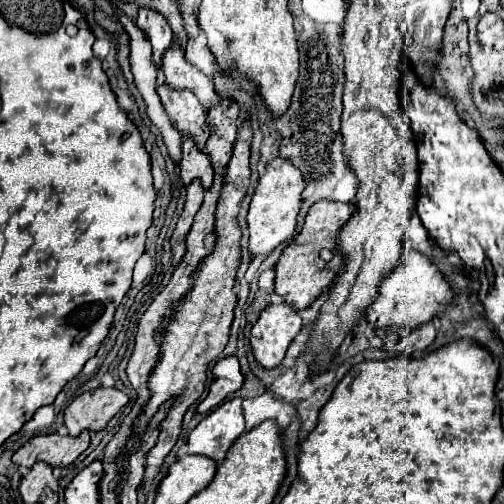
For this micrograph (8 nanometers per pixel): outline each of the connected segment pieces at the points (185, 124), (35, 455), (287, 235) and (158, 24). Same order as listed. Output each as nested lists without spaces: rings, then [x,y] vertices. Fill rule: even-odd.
[[[168,84],[158,88],[158,96],[166,116],[172,120],[178,132],[184,138],[192,138],[196,148],[204,148],[210,134],[206,130],[206,112],[200,108],[196,96],[192,96],[192,92],[176,92]]]
[[[88,432],[80,436],[60,436],[60,434],[42,434],[18,448],[12,456],[16,466],[30,468],[36,462],[46,462],[50,466],[68,466],[72,464],[90,444]]]
[[[276,158],[266,166],[266,174],[260,178],[246,216],[248,224],[248,254],[250,258],[266,258],[276,246],[292,240],[296,230],[296,216],[300,212],[300,194],[306,182],[296,166],[284,158]]]
[[[140,8],[136,26],[146,34],[148,42],[152,44],[152,60],[156,66],[162,66],[162,56],[172,44],[172,30],[168,28],[166,20],[162,16],[156,16],[156,12]]]

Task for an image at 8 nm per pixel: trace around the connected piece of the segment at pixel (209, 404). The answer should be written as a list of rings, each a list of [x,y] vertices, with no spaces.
[[[228,356],[228,358],[218,360],[212,374],[214,374],[214,382],[210,384],[208,396],[198,404],[198,408],[196,408],[198,414],[206,414],[212,408],[216,408],[218,404],[222,404],[224,398],[228,394],[240,390],[242,382],[244,382],[244,376],[240,372],[236,356]]]

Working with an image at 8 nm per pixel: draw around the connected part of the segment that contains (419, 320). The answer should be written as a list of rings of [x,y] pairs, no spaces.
[[[410,250],[408,260],[396,266],[380,284],[380,296],[368,308],[366,320],[374,328],[388,328],[388,326],[402,326],[402,328],[418,328],[420,324],[430,322],[434,316],[442,312],[446,302],[450,300],[452,290],[444,282],[442,274],[438,272],[436,264],[430,262],[420,252]]]

